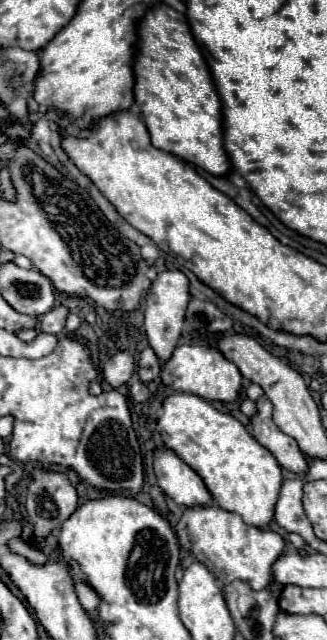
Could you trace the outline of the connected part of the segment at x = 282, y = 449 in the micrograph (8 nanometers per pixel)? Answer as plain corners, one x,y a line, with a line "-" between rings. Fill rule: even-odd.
262,395
256,403
258,413
256,417
252,417
252,433
256,441
262,447
266,447
284,469
296,475
306,475
310,469
308,461
300,451
300,447
296,445
296,441
286,433
282,433
280,427
272,421
272,403
268,401
268,397

